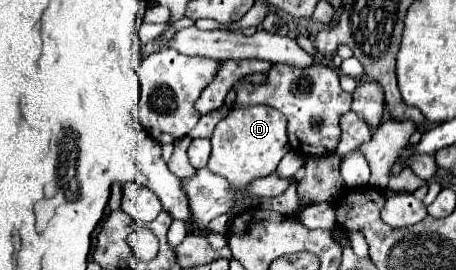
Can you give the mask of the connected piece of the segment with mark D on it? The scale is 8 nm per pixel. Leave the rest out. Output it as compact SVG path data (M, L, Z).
M251 106L251 108L233 108L217 126L211 136L211 158L207 162L207 168L211 172L223 176L231 188L241 191L251 184L251 180L257 180L259 176L267 176L275 172L281 158L289 152L287 144L287 120L285 116L267 106Z

